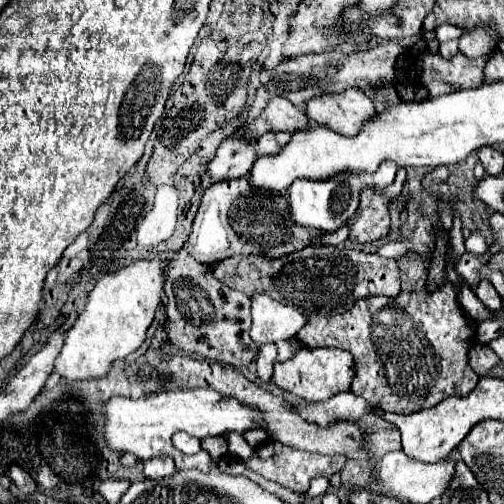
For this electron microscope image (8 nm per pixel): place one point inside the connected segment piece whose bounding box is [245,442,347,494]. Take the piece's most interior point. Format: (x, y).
(294, 469)

